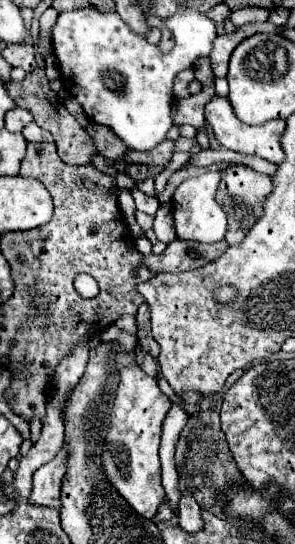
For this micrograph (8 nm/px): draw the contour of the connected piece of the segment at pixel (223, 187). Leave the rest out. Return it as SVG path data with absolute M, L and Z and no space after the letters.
M227 166L227 168L221 168L219 174L221 174L221 182L217 186L215 200L221 204L223 212L227 214L227 220L229 220L225 242L229 246L237 246L239 240L243 240L247 236L251 226L261 218L263 204L265 204L267 196L271 194L273 184L271 184L269 176L259 174L247 166Z

